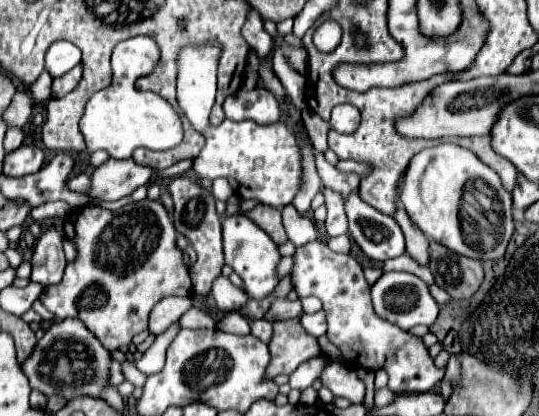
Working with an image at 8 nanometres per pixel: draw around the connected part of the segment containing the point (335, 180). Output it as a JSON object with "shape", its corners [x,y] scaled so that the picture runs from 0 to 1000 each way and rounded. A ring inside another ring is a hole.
{"shape":[[[575,344],[575,358],[579,358],[579,368],[583,368],[586,401],[590,401],[590,421],[594,421],[597,440],[601,440],[605,450],[612,450],[612,454],[620,454],[620,459],[635,464],[635,469],[638,469],[638,478],[642,478],[642,474],[646,474],[646,464],[649,464],[649,454],[657,454],[657,445],[653,445],[653,440],[660,440],[660,425],[657,425],[657,421],[631,416],[620,397],[612,397],[612,392],[605,387],[601,368],[594,368],[590,358],[583,358],[583,353],[579,353],[579,344]]]}

